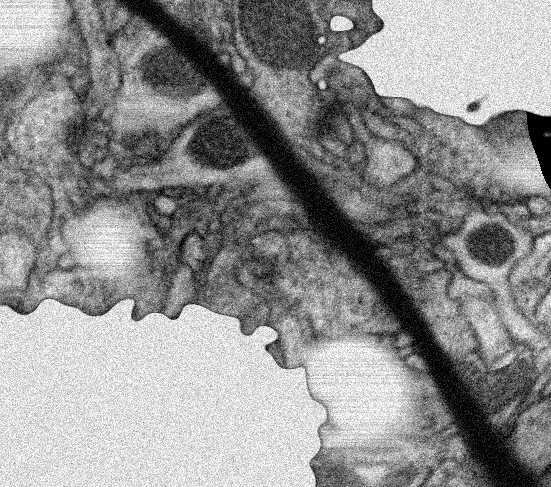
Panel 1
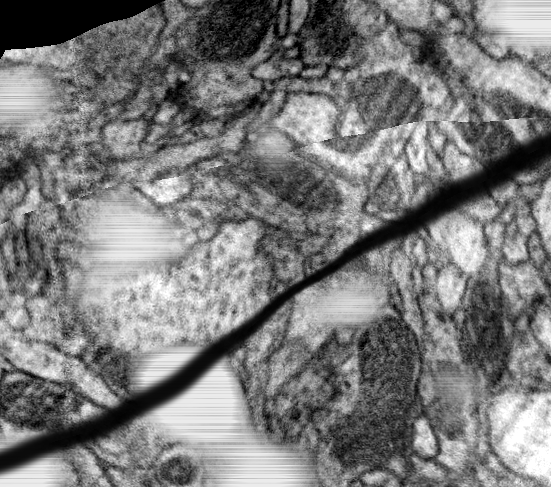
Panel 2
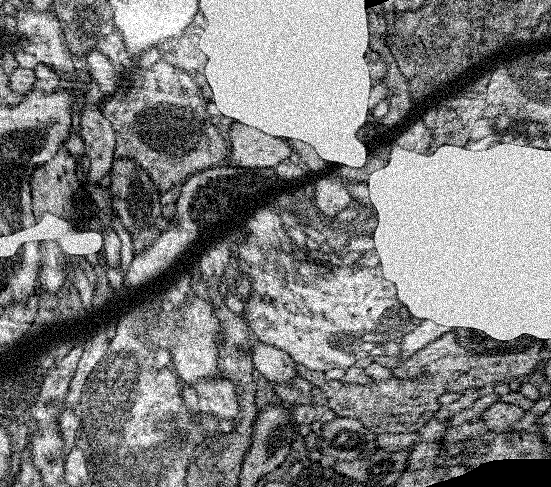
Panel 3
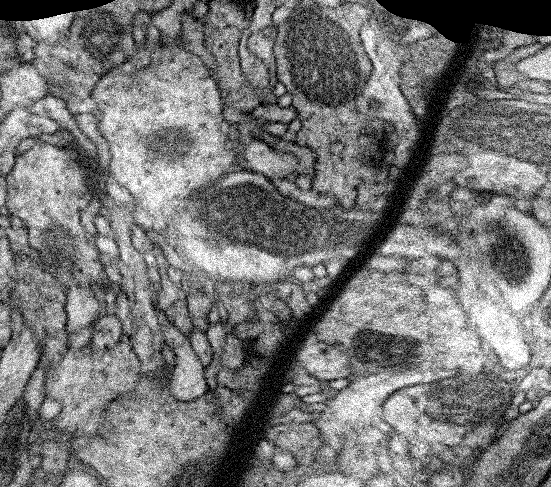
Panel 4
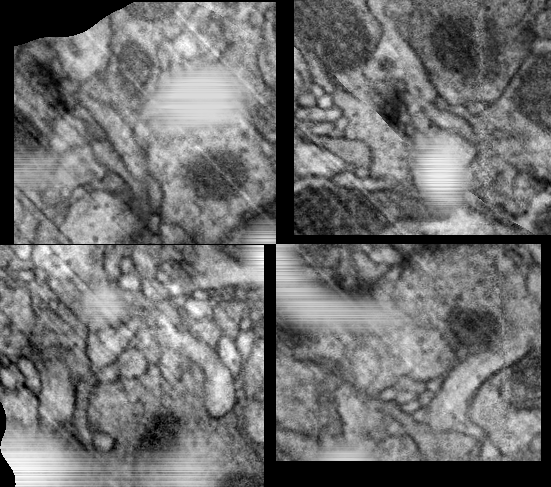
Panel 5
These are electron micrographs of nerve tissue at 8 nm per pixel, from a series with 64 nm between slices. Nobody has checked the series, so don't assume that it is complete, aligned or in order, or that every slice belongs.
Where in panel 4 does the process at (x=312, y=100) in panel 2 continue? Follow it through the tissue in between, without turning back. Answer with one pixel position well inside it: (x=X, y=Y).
(x=261, y=158)

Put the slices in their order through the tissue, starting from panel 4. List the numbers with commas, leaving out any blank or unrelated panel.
4, 5, 1, 3, 2

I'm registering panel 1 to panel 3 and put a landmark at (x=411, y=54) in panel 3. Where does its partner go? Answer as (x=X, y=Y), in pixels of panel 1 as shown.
(x=365, y=28)

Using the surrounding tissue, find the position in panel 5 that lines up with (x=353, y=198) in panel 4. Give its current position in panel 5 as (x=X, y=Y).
(x=411, y=178)

